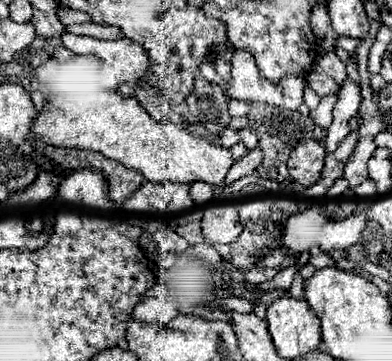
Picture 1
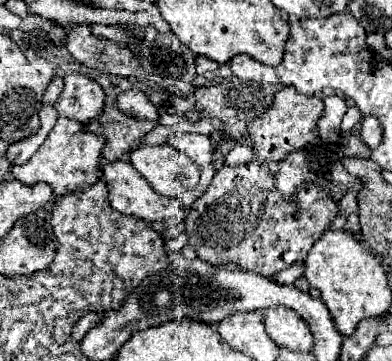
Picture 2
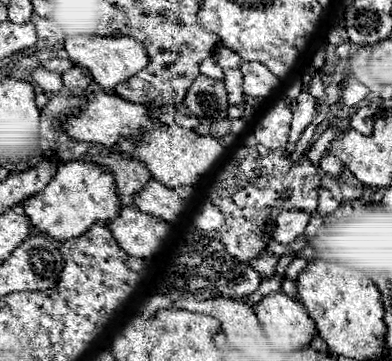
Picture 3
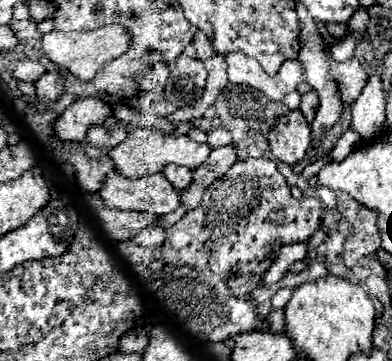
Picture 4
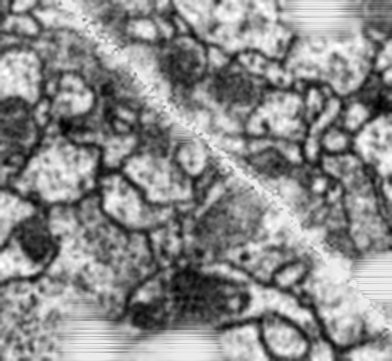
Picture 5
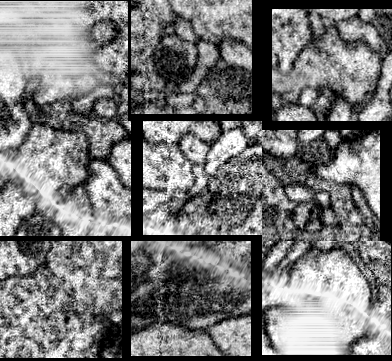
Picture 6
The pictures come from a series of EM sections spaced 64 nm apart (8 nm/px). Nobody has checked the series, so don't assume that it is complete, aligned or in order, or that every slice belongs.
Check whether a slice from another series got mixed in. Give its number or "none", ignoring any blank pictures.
none

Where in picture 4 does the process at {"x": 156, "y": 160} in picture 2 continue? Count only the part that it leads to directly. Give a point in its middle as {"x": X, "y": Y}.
{"x": 154, "y": 194}

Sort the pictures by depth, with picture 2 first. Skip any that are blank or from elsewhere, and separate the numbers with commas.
2, 5, 6, 4, 3, 1

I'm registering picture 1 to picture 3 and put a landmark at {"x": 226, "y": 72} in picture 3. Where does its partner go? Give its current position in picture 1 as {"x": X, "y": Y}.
{"x": 218, "y": 67}

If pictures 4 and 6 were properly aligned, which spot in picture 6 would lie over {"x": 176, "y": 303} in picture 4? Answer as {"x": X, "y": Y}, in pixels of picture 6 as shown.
{"x": 198, "y": 281}

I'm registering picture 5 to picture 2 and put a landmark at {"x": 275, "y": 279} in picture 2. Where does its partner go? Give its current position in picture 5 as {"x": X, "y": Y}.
{"x": 267, "y": 285}

